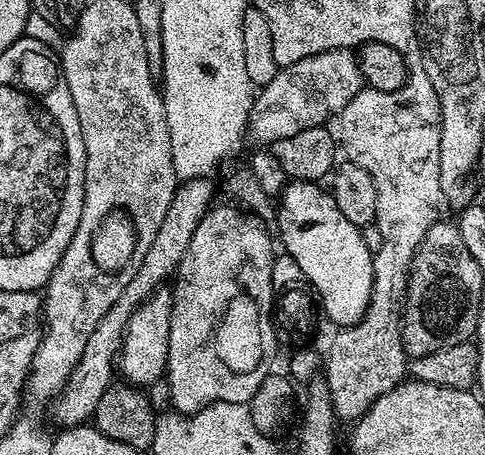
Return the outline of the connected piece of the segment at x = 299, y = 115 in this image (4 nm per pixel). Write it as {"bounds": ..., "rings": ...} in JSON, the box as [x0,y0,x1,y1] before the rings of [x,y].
{"bounds":[248,48,363,144],"rings":[[[350,48],[320,52],[318,55],[298,60],[291,66],[283,66],[276,72],[276,76],[272,76],[272,80],[268,80],[266,86],[255,93],[248,123],[249,141],[258,142],[254,144],[273,144],[276,140],[284,140],[284,136],[296,136],[296,132],[304,132],[304,128],[326,126],[329,118],[331,117],[331,121],[339,115],[345,105],[363,89],[358,55]]]}

